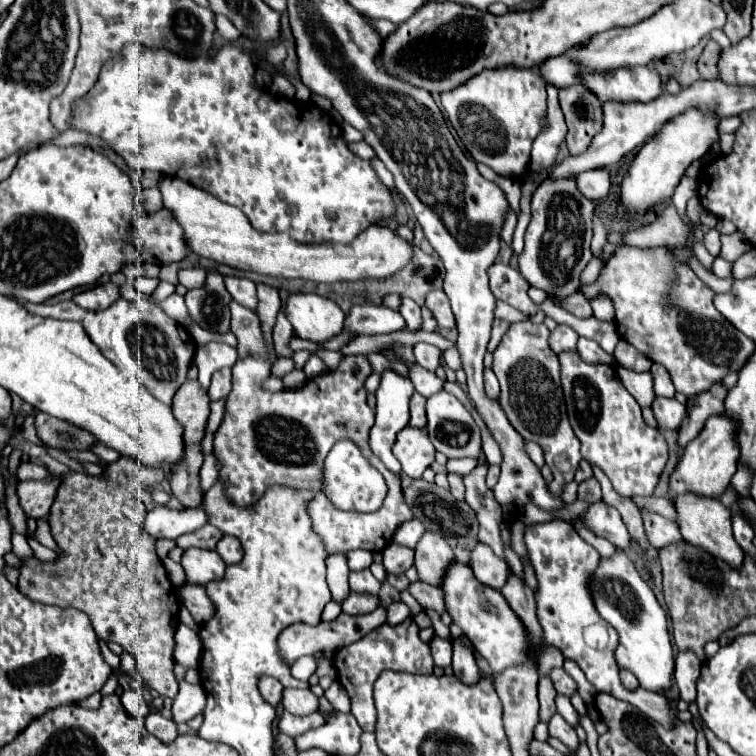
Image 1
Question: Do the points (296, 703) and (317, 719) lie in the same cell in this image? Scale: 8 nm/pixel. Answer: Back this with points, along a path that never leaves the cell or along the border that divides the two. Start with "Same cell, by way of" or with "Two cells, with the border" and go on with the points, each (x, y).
Two cells, with the border (281, 710), (290, 712), (291, 714), (296, 714), (297, 716), (306, 716), (318, 711)

